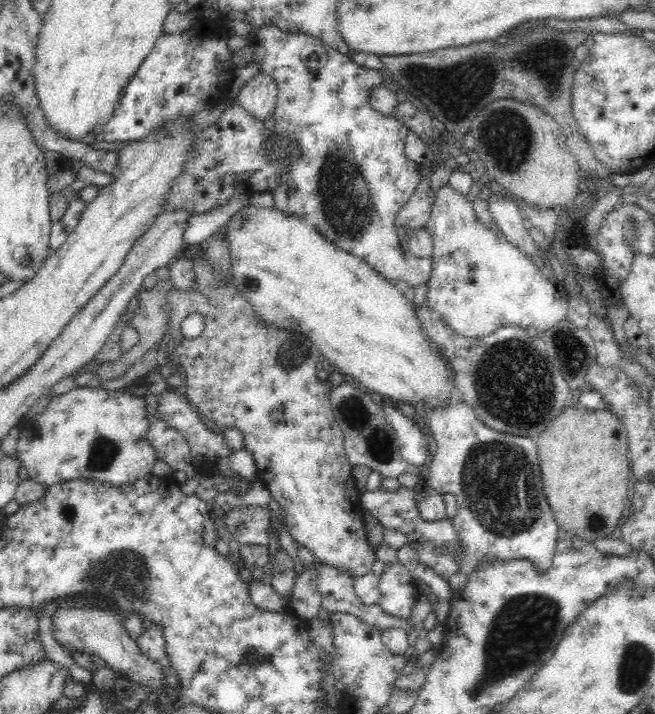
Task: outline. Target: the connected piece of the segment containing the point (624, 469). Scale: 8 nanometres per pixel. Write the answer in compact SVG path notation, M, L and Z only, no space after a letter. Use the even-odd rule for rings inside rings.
M576 404L566 406L561 413L552 420L552 424L549 424L548 428L545 428L544 432L539 434L537 455L541 468L544 496L546 497L546 501L548 501L548 505L550 505L550 509L552 509L552 515L554 515L554 519L556 519L556 523L558 523L558 528L560 528L560 530L566 530L568 536L578 536L588 543L593 543L599 538L610 536L610 534L614 532L614 528L618 526L618 522L620 522L620 518L622 518L622 514L624 514L624 506L626 506L627 501L630 499L631 493L631 470L628 462L629 454L627 443L628 435L623 430L623 426L624 423L622 423L622 419L618 419L618 415L616 415L612 409L600 406L596 410L586 410L586 408L582 408L581 405Z

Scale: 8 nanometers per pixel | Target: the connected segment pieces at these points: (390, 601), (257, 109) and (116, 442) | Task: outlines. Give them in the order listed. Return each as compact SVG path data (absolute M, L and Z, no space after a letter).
M399 561L386 564L379 576L381 598L376 607L390 616L408 620L418 600L414 579L408 568Z
M259 73L242 85L236 102L251 116L265 121L275 112L277 94L278 87L272 76Z
M74 387L52 397L46 410L34 416L34 428L40 434L34 436L34 440L40 440L42 446L18 439L16 453L29 478L44 488L74 479L124 486L150 474L152 466L159 460L146 435L154 420L143 397L136 397L123 389Z

